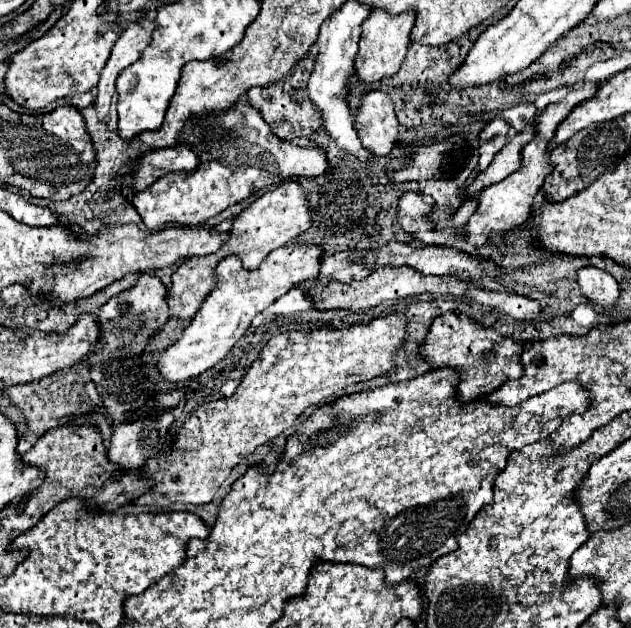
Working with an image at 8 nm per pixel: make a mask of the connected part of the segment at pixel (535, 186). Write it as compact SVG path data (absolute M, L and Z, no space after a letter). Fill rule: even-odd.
M584 83L580 89L570 91L562 101L552 103L548 107L544 107L540 111L540 115L536 117L536 137L532 137L532 141L522 149L522 167L516 173L510 173L506 179L502 179L500 183L494 183L486 189L480 191L478 195L478 209L476 213L468 219L466 225L466 239L474 245L484 245L488 241L488 235L494 235L494 241L500 243L500 247L504 245L500 239L502 231L510 231L514 227L520 227L526 223L526 219L530 217L532 211L532 201L536 197L536 193L540 191L544 177L552 171L552 163L548 159L550 151L548 151L548 141L552 141L552 133L556 133L556 125L576 107L580 105L580 101L586 101L588 97L594 97L598 89L598 83Z

